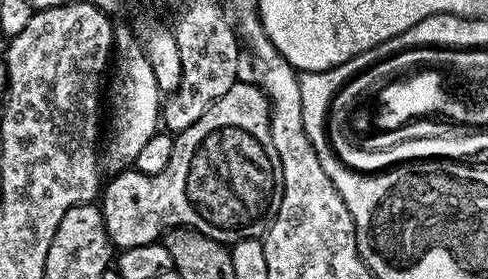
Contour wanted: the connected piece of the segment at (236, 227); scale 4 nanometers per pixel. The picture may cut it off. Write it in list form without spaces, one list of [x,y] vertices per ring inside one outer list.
[[[237,82],[189,130],[174,137],[167,168],[150,176],[136,170],[119,170],[101,192],[101,211],[112,245],[122,250],[156,243],[170,228],[191,228],[228,246],[238,240],[257,240],[275,220],[277,202],[283,197],[281,162],[271,137],[271,101],[258,83]]]

